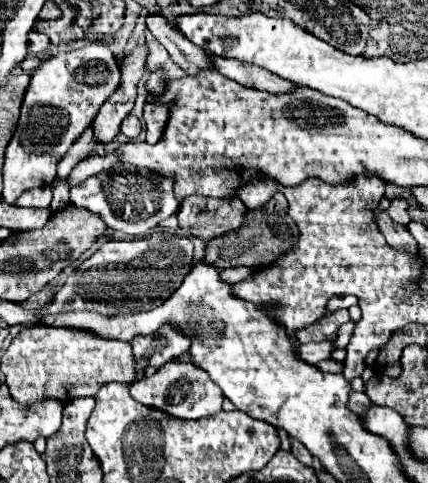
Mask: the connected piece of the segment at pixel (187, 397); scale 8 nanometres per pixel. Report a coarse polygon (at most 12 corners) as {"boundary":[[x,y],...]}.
{"boundary":[[179,358],[129,384],[137,402],[177,418],[211,416],[223,392]]}

